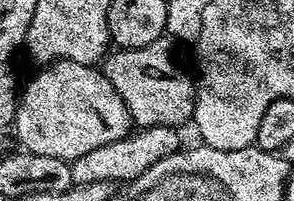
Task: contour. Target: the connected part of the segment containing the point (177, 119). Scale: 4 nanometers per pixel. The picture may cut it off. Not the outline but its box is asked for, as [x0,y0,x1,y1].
[105,36,196,128]

